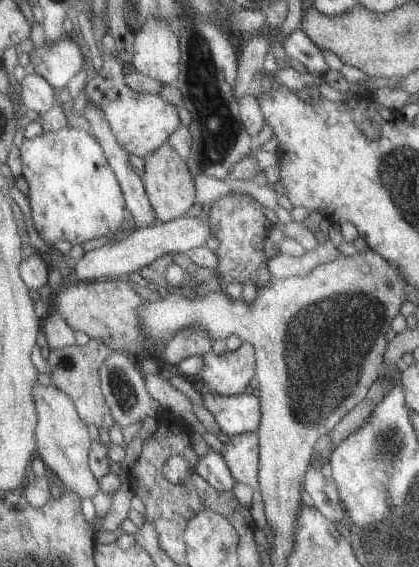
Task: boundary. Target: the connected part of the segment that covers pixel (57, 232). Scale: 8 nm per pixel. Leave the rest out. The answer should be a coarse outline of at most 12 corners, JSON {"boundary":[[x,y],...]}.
{"boundary":[[68,125],[27,138],[33,224],[50,245],[132,218],[103,143]]}

